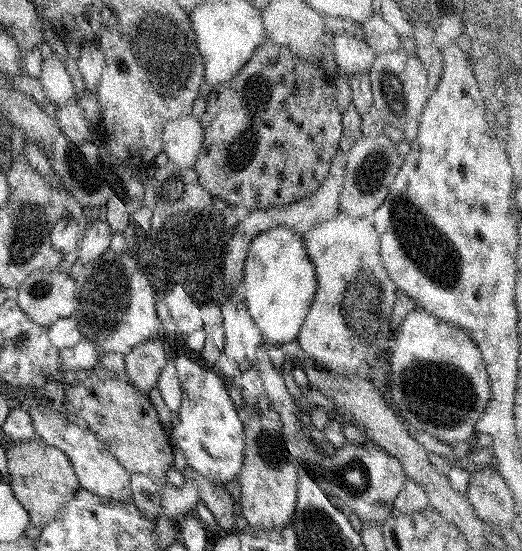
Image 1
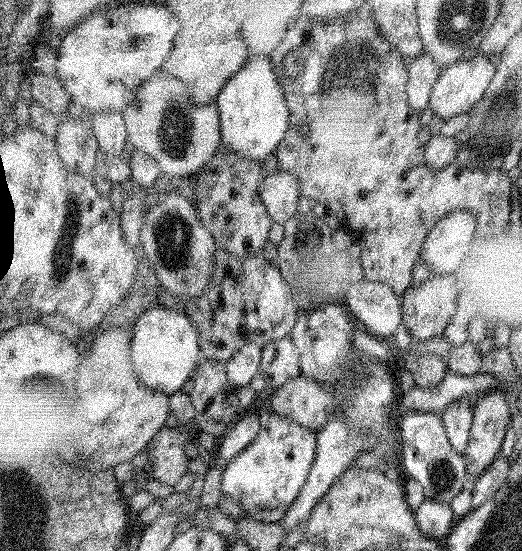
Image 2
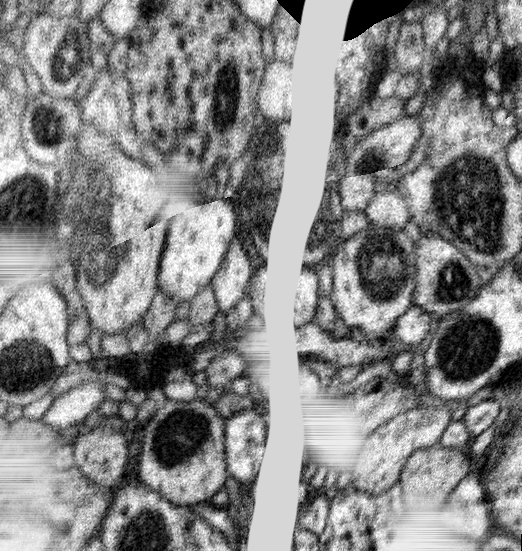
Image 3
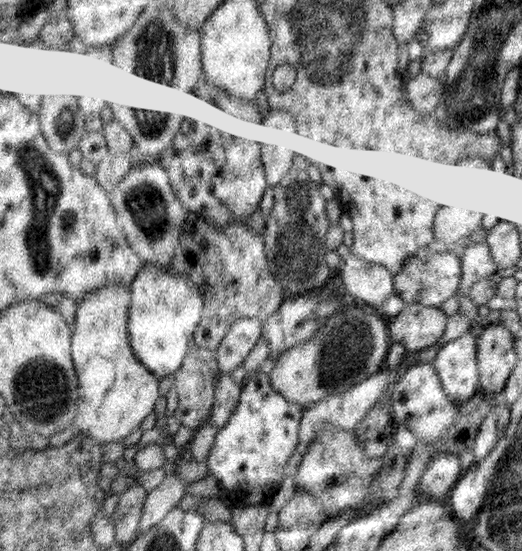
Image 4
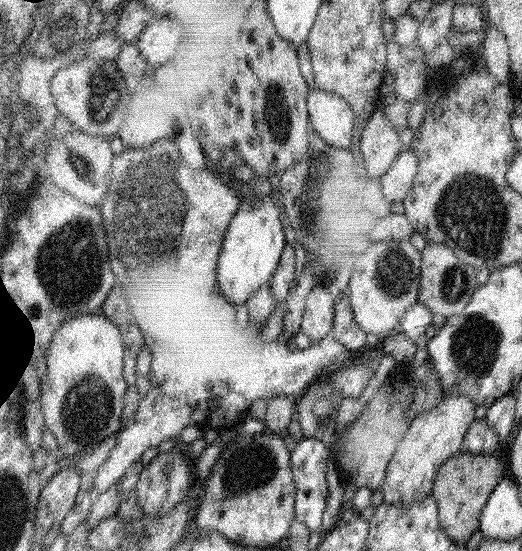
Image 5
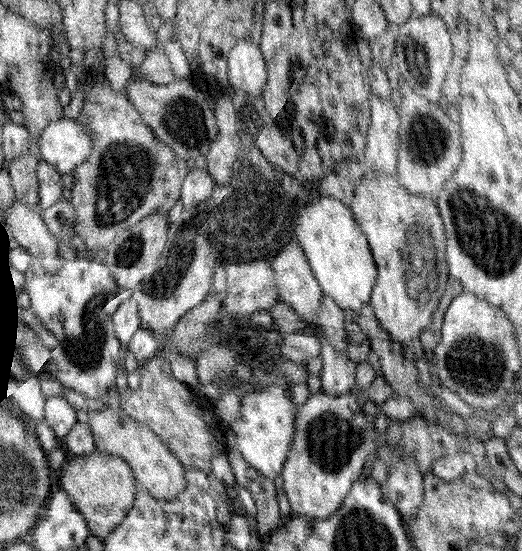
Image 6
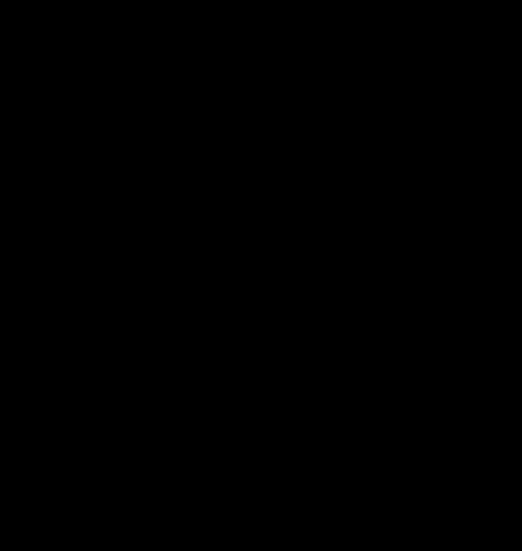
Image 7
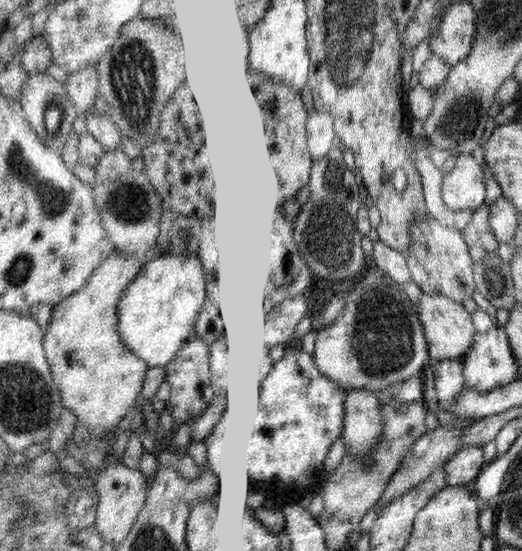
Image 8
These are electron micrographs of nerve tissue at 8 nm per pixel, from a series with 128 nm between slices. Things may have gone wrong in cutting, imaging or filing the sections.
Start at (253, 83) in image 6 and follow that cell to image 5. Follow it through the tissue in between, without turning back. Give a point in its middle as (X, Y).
(331, 116)

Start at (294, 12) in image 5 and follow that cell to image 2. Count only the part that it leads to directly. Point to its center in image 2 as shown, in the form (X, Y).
(256, 118)

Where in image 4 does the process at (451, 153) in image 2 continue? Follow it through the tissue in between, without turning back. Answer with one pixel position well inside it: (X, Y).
(426, 93)

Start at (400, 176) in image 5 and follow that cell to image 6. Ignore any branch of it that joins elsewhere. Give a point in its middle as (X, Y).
(176, 112)

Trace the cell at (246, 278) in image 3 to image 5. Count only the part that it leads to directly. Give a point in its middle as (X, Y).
(284, 278)

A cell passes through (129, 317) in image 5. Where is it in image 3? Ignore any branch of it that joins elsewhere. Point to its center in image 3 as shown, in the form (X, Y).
(65, 279)

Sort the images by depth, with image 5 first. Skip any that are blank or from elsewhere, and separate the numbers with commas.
5, 3, 6, 1, 8, 4, 2

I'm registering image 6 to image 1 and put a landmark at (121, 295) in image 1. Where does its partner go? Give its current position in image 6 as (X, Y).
(182, 282)

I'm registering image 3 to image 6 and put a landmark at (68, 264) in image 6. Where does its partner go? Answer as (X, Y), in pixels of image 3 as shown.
(520, 294)

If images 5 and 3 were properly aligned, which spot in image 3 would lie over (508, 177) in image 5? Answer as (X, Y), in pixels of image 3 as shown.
(515, 154)

